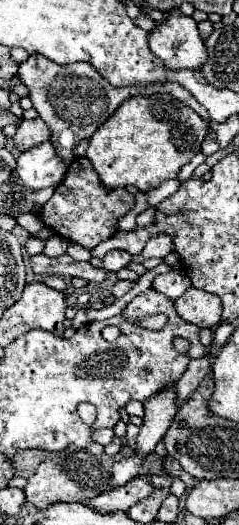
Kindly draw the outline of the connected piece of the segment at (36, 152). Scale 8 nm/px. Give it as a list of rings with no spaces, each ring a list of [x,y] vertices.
[[[51,142],[33,146],[27,152],[21,152],[17,158],[17,174],[21,182],[31,190],[59,186],[65,178],[65,172],[67,164]]]

